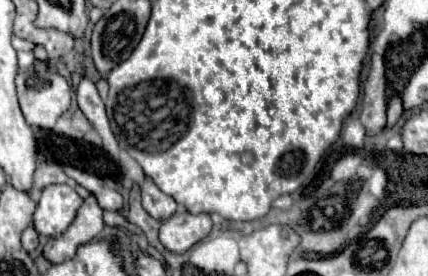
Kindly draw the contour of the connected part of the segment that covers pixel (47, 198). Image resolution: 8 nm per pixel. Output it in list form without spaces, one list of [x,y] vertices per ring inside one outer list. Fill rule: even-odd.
[[[51,184],[43,188],[37,210],[33,214],[33,228],[47,238],[57,238],[75,220],[83,198],[69,184]]]

